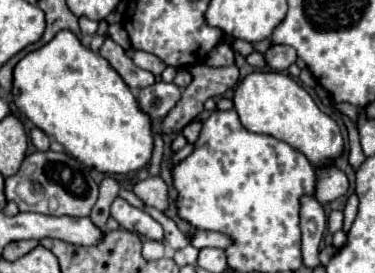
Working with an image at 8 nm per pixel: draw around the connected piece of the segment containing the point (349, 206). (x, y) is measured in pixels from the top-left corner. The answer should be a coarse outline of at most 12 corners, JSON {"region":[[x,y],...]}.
{"region":[[350,195],[344,209],[344,231],[354,223],[358,197]]}

